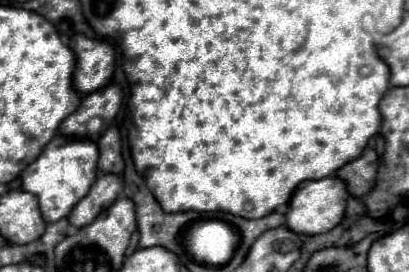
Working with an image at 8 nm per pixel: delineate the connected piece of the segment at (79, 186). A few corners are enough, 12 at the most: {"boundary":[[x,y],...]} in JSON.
{"boundary":[[53,137],[23,171],[47,223],[97,177],[97,143]]}

